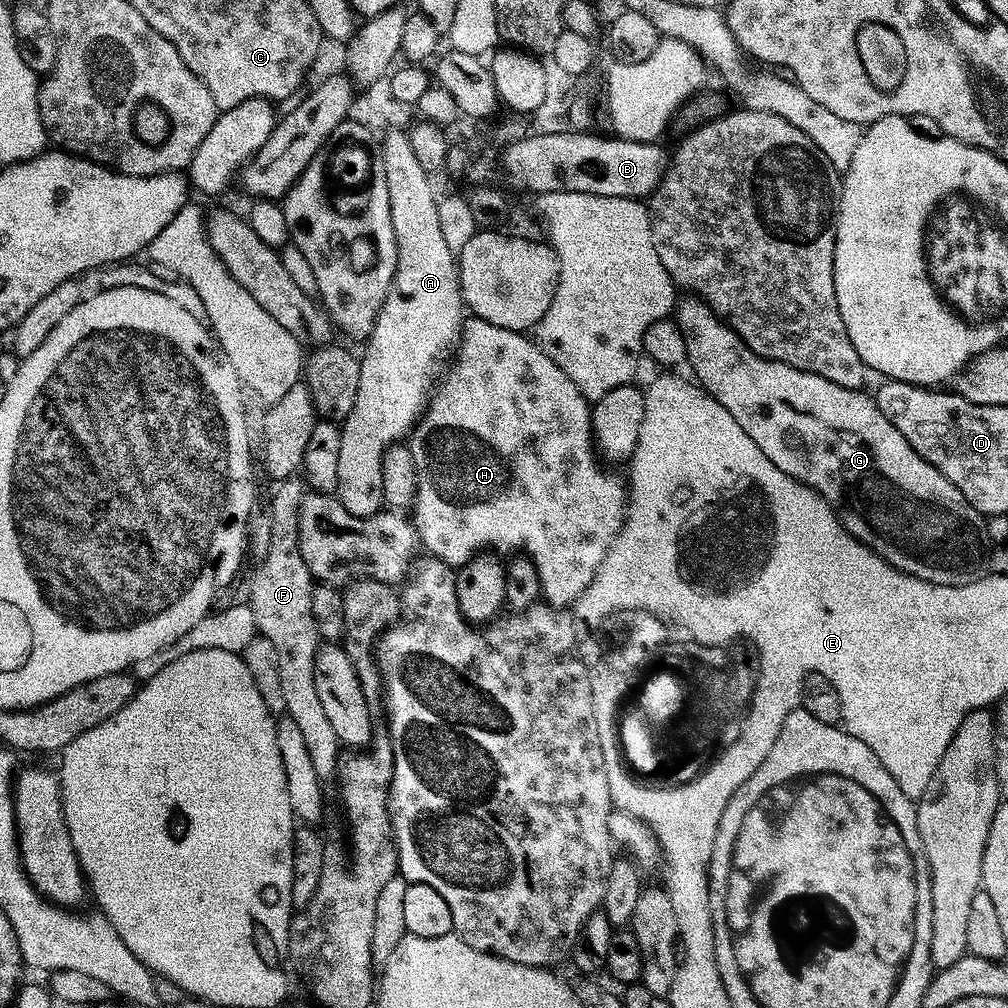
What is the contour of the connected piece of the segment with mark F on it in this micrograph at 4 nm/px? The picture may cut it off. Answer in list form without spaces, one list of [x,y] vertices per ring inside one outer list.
[[[296,478],[281,480],[275,485],[276,493],[270,503],[270,529],[272,537],[268,540],[268,553],[260,564],[260,569],[252,576],[252,600],[250,606],[254,610],[256,627],[259,635],[270,638],[278,650],[280,658],[280,677],[282,678],[282,694],[287,715],[298,722],[298,730],[302,730],[302,738],[306,738],[306,748],[310,750],[310,758],[314,758],[314,770],[318,770],[321,778],[328,778],[335,773],[336,758],[342,751],[340,740],[334,734],[334,726],[330,726],[330,718],[322,711],[322,701],[318,698],[318,686],[314,684],[316,649],[322,640],[316,631],[316,619],[312,613],[312,589],[314,577],[308,571],[308,564],[300,553],[300,535],[296,529],[296,510],[300,506],[302,495],[301,481]]]

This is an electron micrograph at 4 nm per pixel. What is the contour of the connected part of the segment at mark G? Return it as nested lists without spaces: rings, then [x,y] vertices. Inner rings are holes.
[[[688,294],[681,304],[679,301],[675,305],[674,319],[680,325],[682,334],[686,338],[686,350],[688,351],[686,364],[687,367],[692,367],[691,375],[712,393],[715,400],[732,415],[734,422],[738,422],[738,426],[742,426],[742,430],[746,430],[746,434],[754,438],[758,448],[770,458],[770,462],[774,462],[774,466],[778,466],[778,470],[782,470],[796,482],[805,480],[804,484],[815,488],[821,497],[824,495],[832,500],[840,500],[844,496],[845,512],[842,512],[842,524],[856,539],[868,545],[877,556],[883,556],[895,568],[901,568],[903,572],[909,572],[911,576],[929,580],[932,584],[968,584],[985,571],[986,557],[989,555],[990,548],[986,543],[986,528],[982,523],[980,513],[970,506],[970,502],[966,502],[966,498],[962,498],[960,491],[941,472],[934,466],[930,466],[930,462],[923,460],[912,449],[910,442],[906,442],[906,438],[890,422],[890,418],[882,414],[875,399],[869,393],[867,396],[867,391],[858,388],[843,388],[813,372],[803,372],[800,368],[795,368],[790,364],[759,356],[751,346],[744,343],[743,338],[728,323],[716,315],[716,311],[710,305],[704,303],[695,294]]]

